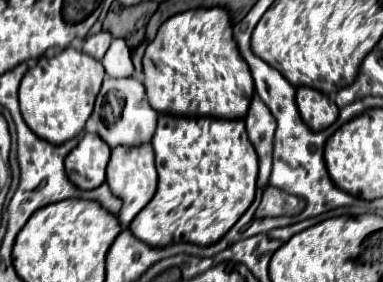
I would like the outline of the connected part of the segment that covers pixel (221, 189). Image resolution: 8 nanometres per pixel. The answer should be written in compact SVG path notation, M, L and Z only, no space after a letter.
M158 115L152 147L158 167L158 191L130 223L130 231L140 241L152 247L178 241L212 245L254 201L258 155L246 139L244 119Z

